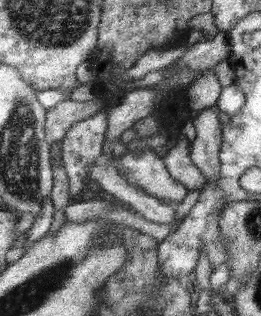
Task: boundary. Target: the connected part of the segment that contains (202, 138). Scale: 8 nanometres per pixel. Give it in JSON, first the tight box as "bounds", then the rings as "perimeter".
{"bounds":[189,105,221,184],"perimeter":[[[214,105],[214,108],[206,108],[192,119],[196,138],[189,145],[190,160],[204,174],[206,184],[214,184],[220,170],[218,154],[221,134],[218,112],[216,112],[218,110]]]}

